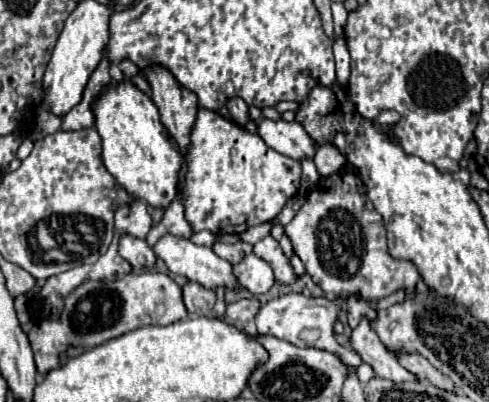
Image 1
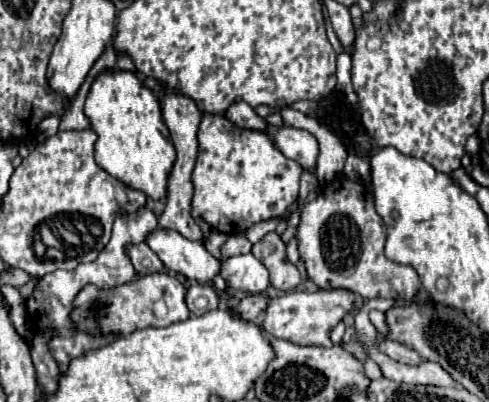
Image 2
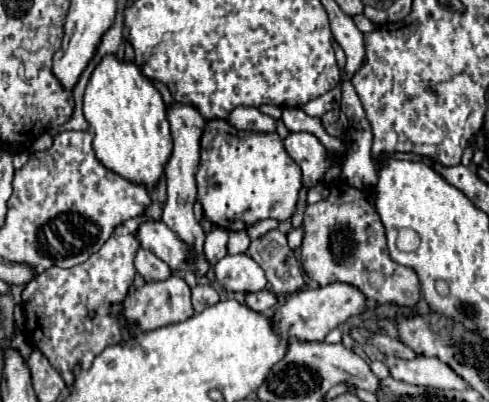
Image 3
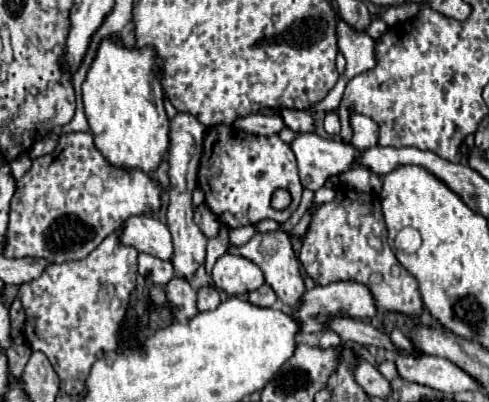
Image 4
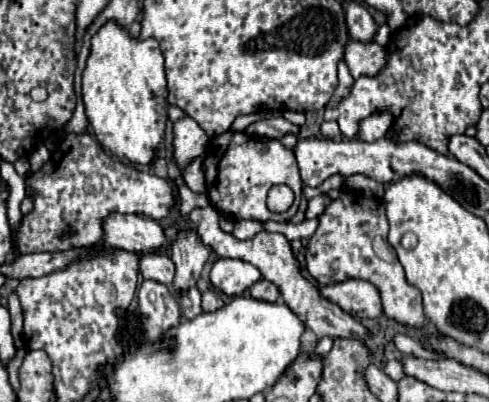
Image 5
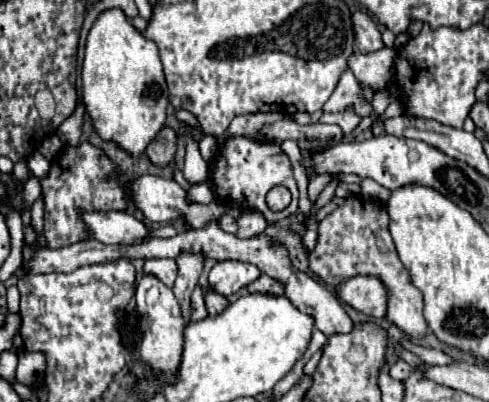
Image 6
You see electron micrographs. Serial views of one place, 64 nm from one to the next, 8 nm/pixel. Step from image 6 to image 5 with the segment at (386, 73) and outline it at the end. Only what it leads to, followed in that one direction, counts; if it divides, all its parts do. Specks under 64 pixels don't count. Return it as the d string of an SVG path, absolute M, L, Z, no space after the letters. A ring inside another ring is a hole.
M350 40L346 44L346 64L352 72L354 78L360 78L360 76L378 76L380 68L384 68L386 64L386 48L376 44L376 42L368 42L368 44L362 44L362 42L356 42L356 40Z

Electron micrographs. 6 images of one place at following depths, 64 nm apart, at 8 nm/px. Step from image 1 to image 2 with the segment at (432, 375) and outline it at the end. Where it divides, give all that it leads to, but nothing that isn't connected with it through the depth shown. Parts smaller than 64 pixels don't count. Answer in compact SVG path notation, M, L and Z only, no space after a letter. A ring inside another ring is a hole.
M380 338L378 348L380 348L384 354L388 354L390 358L394 358L394 360L398 360L398 362L404 362L404 364L420 364L420 362L422 362L422 358L420 358L418 352L414 352L412 348L404 346L404 344L396 342L396 340Z

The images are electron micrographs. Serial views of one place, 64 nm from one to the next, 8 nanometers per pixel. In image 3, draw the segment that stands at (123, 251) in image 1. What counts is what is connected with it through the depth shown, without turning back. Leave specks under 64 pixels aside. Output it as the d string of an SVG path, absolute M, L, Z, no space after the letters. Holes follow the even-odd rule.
M140 248L136 254L136 270L138 274L148 282L148 280L166 280L168 276L172 276L172 270L168 268L168 264L164 264L160 258L156 258L152 252Z

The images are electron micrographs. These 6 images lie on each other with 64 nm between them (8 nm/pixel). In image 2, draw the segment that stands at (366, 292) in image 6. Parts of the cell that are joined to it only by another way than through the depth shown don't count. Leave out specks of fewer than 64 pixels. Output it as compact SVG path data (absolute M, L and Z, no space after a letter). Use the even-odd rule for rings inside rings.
M342 288L318 290L318 292L286 292L280 298L270 300L262 328L268 336L290 340L300 346L332 346L330 330L348 314L356 310L356 294Z

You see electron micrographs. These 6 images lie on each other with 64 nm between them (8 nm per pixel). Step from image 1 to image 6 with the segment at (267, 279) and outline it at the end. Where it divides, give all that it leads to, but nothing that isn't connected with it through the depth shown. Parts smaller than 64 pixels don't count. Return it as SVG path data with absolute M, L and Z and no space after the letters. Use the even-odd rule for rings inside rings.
M224 260L210 270L208 282L216 294L232 296L244 286L248 286L250 282L254 282L258 276L260 276L260 270L254 264Z

